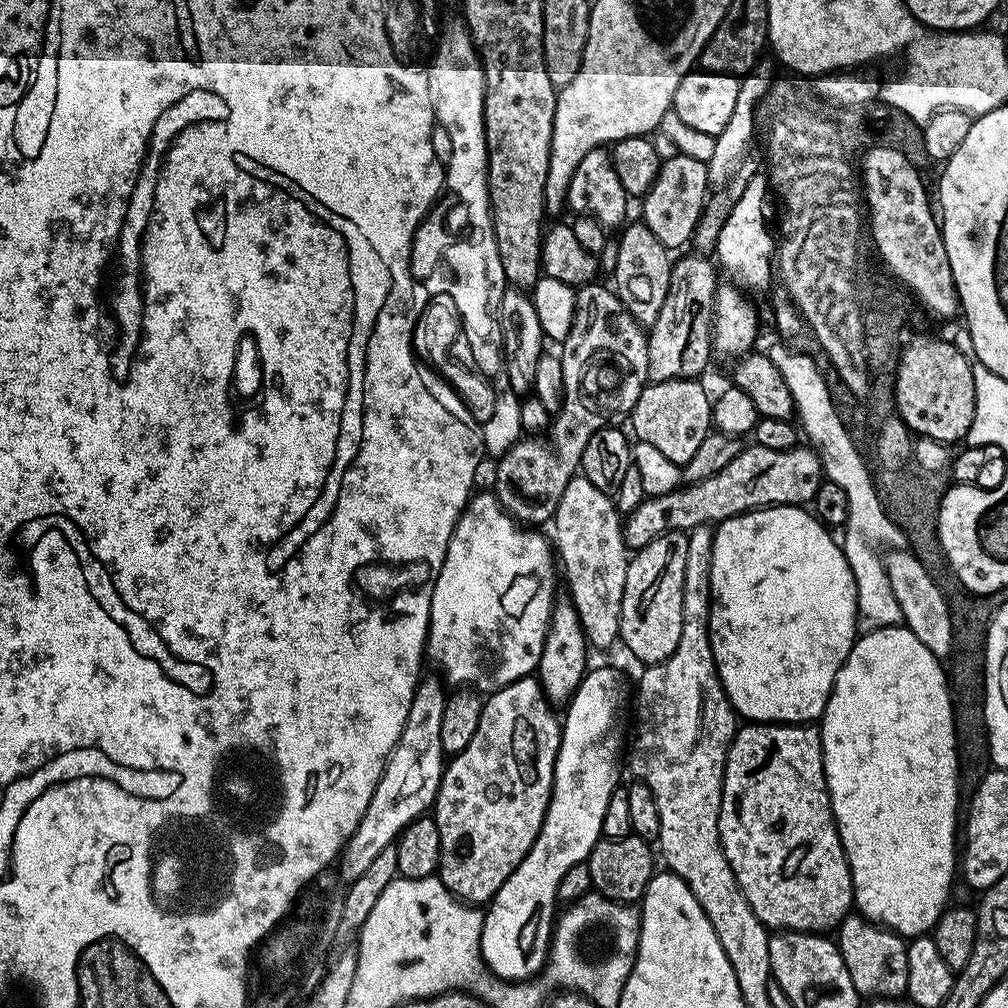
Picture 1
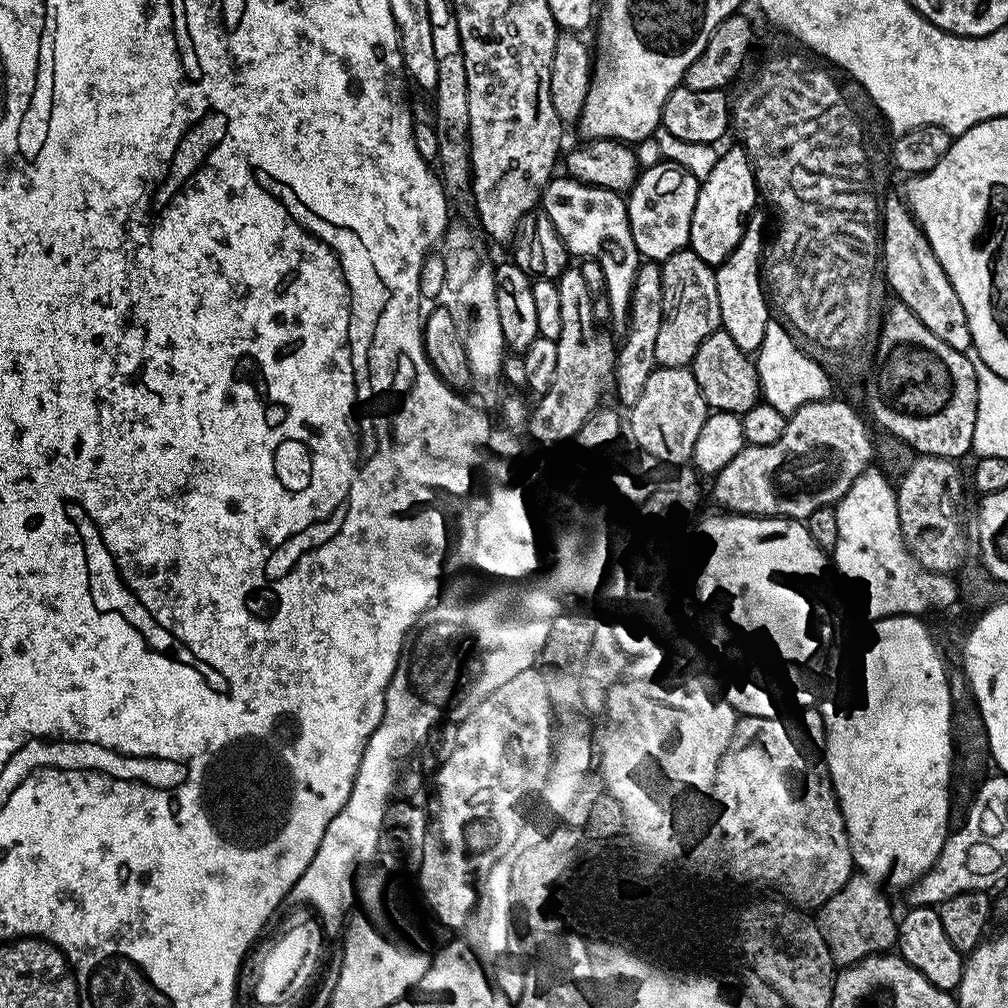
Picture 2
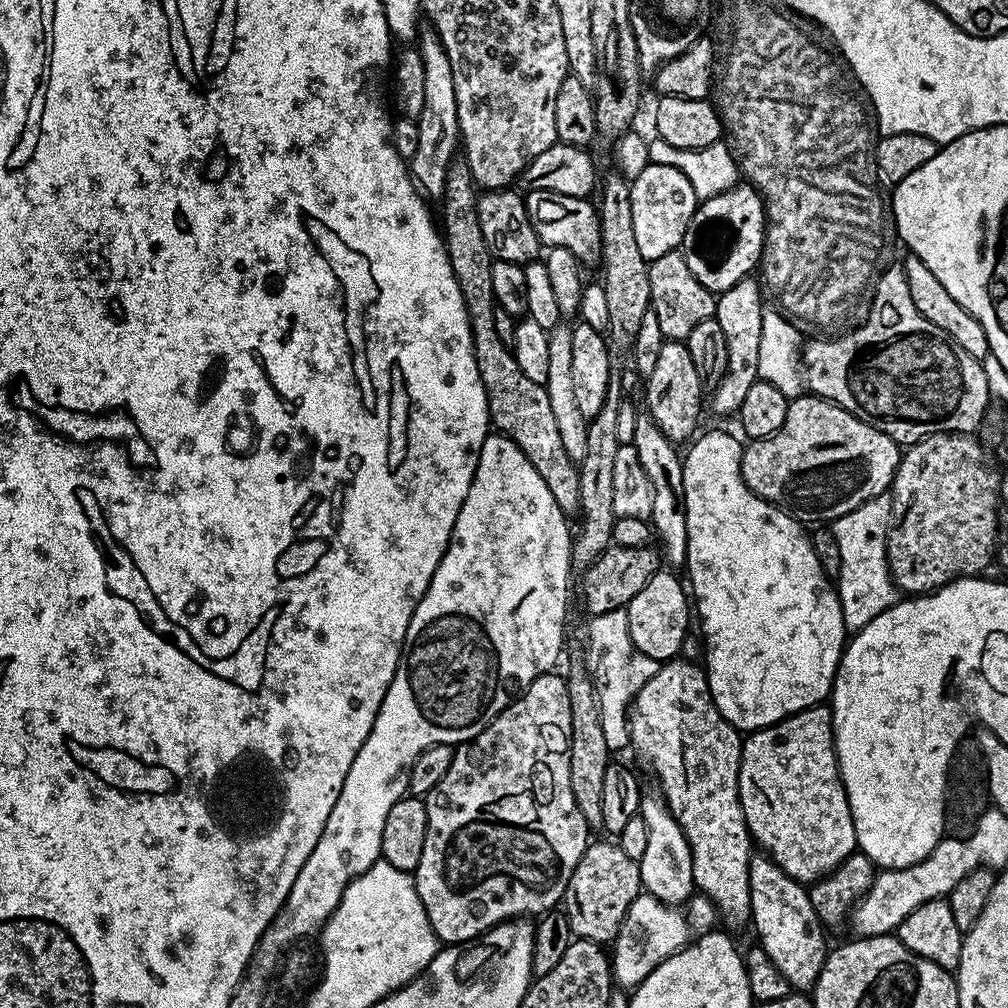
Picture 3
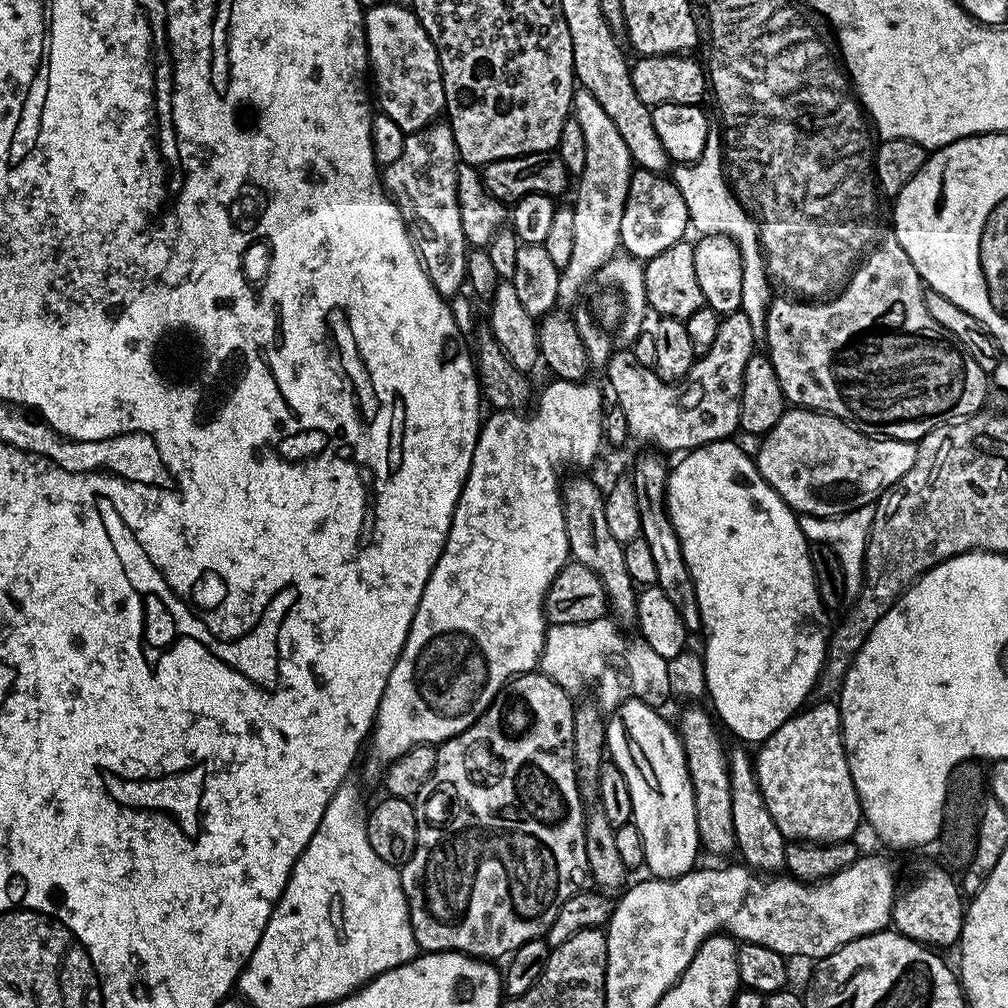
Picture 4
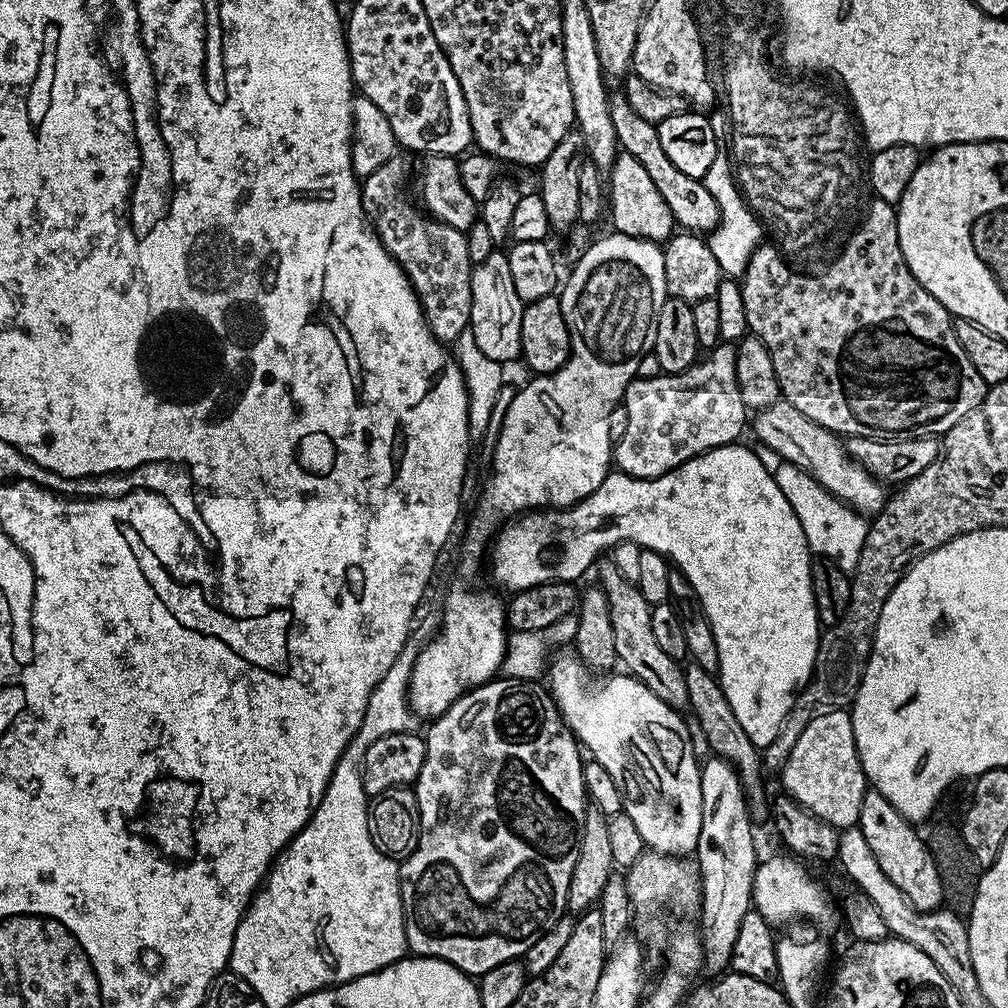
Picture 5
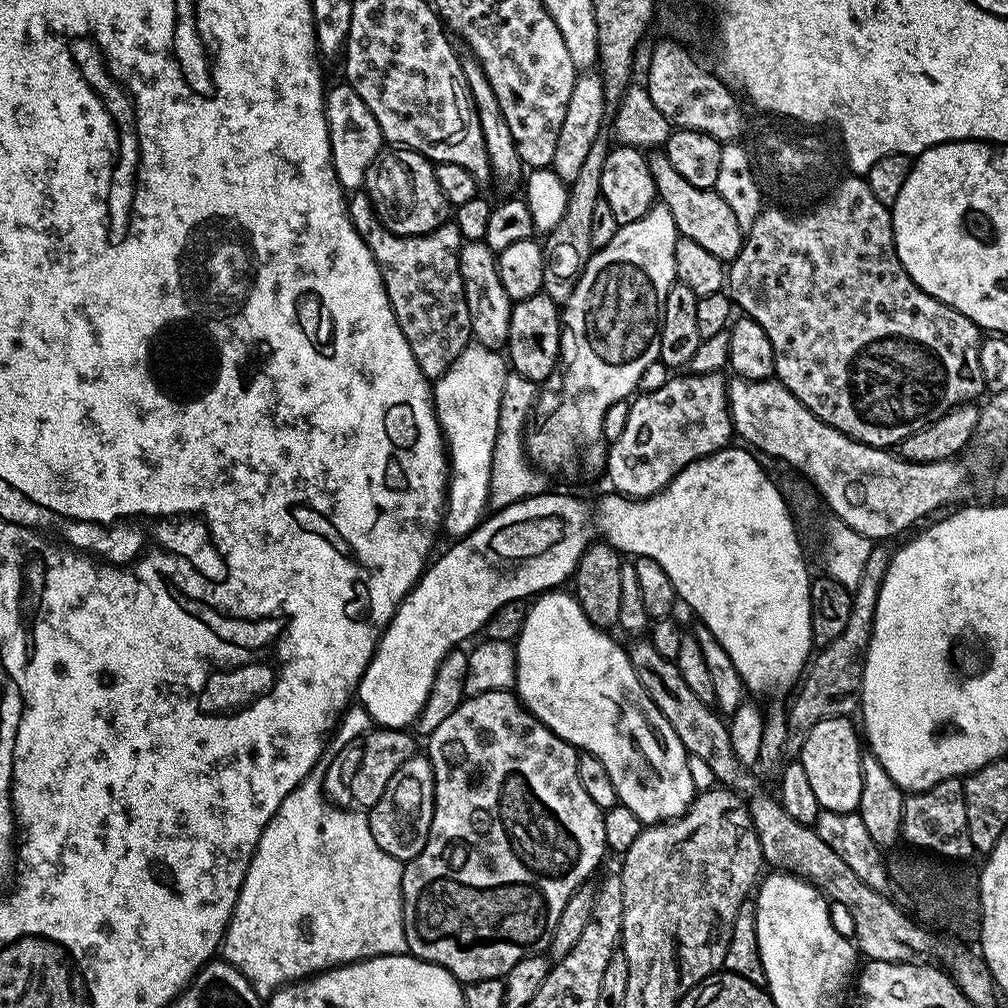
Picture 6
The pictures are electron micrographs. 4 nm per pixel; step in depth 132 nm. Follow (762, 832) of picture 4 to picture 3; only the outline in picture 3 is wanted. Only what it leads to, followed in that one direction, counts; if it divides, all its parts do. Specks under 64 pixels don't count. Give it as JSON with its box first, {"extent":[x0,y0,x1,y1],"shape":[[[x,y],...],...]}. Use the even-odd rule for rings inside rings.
{"extent":[748,854,830,993],"shape":[[[753,854],[748,863],[750,886],[751,927],[756,927],[759,947],[782,970],[786,982],[797,992],[807,993],[816,987],[818,974],[822,974],[824,959],[828,957],[830,944],[824,941],[826,929],[808,897],[808,888],[790,878],[766,854]]]}

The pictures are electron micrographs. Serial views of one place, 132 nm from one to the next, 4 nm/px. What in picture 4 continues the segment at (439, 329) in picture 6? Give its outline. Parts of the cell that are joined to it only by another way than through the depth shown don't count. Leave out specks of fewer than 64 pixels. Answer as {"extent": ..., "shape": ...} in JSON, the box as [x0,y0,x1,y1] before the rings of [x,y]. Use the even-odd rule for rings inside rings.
{"extent":[382,122,470,298],"shape":[[[437,122],[417,132],[407,133],[402,146],[402,158],[382,168],[384,190],[391,196],[392,203],[398,206],[404,223],[408,225],[408,237],[416,247],[434,290],[438,290],[438,294],[445,298],[461,295],[466,284],[467,256],[470,251],[458,206],[456,171],[460,165],[461,158],[452,127],[447,122]]]}

